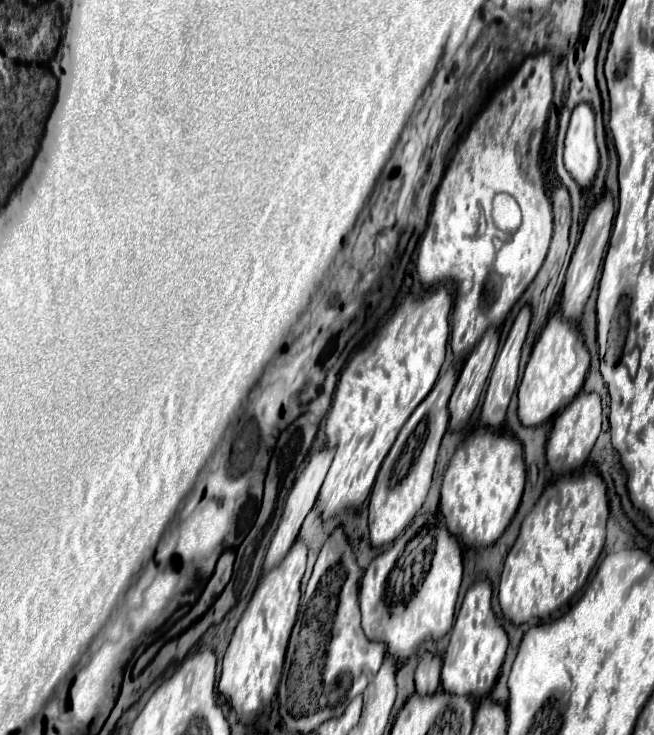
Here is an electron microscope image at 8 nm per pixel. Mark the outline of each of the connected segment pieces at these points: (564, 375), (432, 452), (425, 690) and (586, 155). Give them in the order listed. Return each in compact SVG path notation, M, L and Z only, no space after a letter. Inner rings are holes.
M558 312L542 328L532 356L528 360L522 384L518 388L518 418L524 426L538 426L562 412L580 392L590 366L590 352L574 324L568 324Z
M450 368L446 374L440 376L440 380L436 382L436 388L432 388L432 392L420 402L416 412L410 416L410 420L402 428L398 440L394 442L392 452L394 452L394 462L398 468L390 468L390 470L394 470L392 478L386 478L386 460L378 472L378 480L372 488L370 506L368 506L368 510L370 510L370 542L376 548L392 544L402 534L402 530L414 520L414 516L418 514L418 510L422 508L422 504L428 496L438 448L440 448L442 436L448 428L448 418L450 418L448 400L450 400L456 380L458 380L458 368Z
M424 652L418 660L416 668L416 694L418 696L432 696L440 686L440 658Z
M580 102L570 118L566 132L564 164L572 178L584 188L592 188L594 178L600 168L600 152L596 144L594 110L588 102Z

